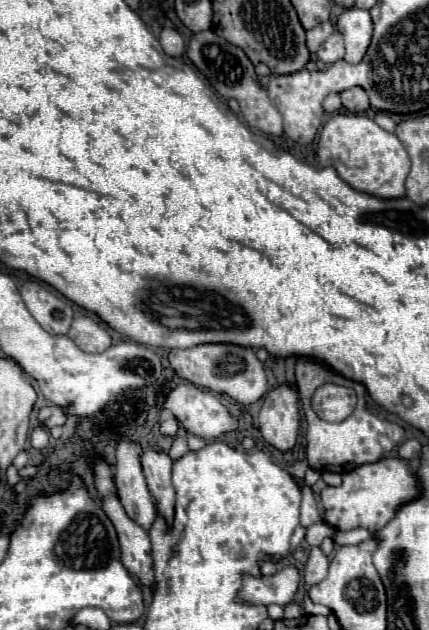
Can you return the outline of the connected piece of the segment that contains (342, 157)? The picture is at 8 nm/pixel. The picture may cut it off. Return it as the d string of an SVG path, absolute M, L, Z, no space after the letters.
M333 113L319 133L317 157L323 167L335 167L339 177L357 191L383 199L395 199L405 195L409 155L395 133L381 129L365 113Z

